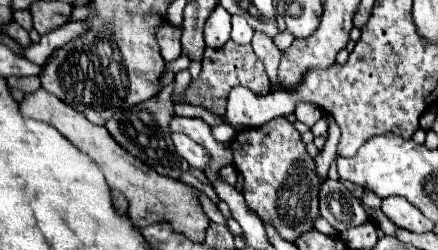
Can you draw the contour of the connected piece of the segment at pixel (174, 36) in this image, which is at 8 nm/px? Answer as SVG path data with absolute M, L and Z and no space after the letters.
M161 26L157 30L157 41L165 62L171 62L181 56L181 34L182 28L171 28L171 26Z

